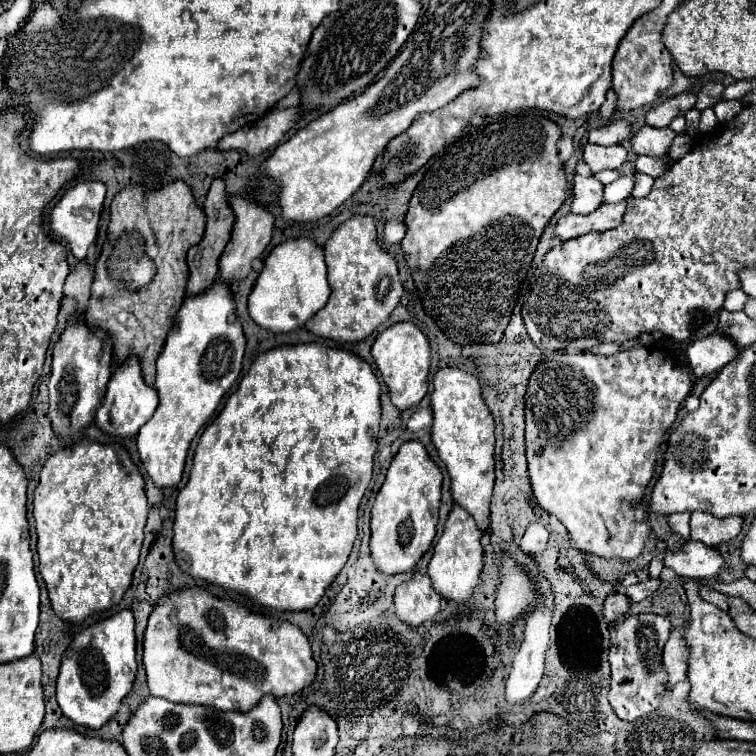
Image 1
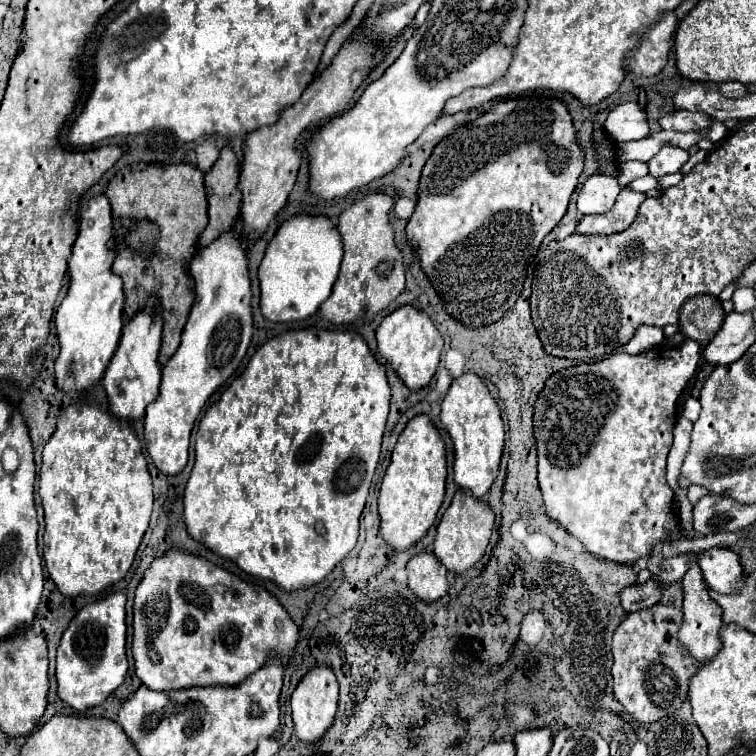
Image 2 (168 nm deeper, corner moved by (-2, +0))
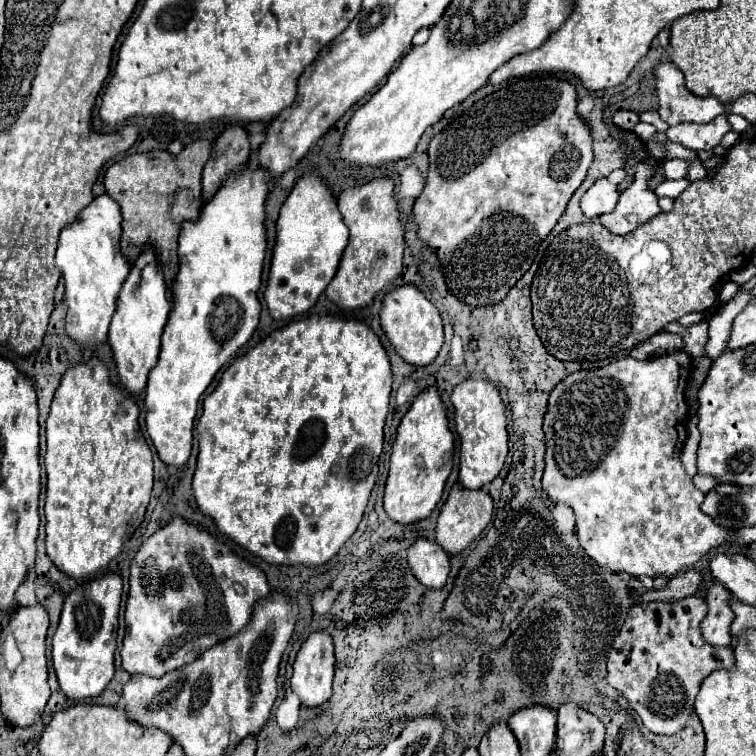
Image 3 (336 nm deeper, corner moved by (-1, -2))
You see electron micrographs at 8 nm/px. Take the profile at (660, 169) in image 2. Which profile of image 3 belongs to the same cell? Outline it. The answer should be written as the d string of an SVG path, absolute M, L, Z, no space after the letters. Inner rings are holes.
M680 158L664 160L664 164L662 164L662 170L664 170L666 178L686 178L688 168L690 168L690 162L688 160L680 160Z

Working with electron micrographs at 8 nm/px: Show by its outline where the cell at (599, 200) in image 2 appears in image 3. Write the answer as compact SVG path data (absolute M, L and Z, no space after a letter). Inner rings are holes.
M600 178L598 182L594 182L594 186L582 196L582 212L586 214L586 218L598 218L602 214L608 214L616 208L618 204L618 188L614 184L610 184L606 178Z

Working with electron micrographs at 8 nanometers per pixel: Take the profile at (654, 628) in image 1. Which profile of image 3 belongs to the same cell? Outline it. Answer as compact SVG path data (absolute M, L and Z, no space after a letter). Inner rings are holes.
M690 596L676 602L638 604L628 610L626 622L612 642L612 650L608 654L608 684L616 686L616 690L628 698L630 706L640 712L644 726L654 734L676 734L682 730L694 712L694 698L698 694L700 682L714 670L730 670L734 666L732 646L718 648L704 642L700 634L700 622L704 620L706 612L708 606L704 596Z

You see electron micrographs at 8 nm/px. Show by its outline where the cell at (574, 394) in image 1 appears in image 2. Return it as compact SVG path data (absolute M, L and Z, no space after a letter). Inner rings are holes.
M687 340L685 344L677 346L677 348L653 348L647 350L639 356L631 356L627 352L615 352L605 360L597 360L593 364L579 364L579 366L571 366L565 368L561 372L555 372L553 376L549 376L549 380L545 382L543 392L539 392L537 400L535 400L535 414L533 414L533 432L537 438L537 454L539 454L539 488L543 494L543 502L547 508L547 516L557 520L567 532L571 532L571 536L575 536L583 548L599 558L611 560L611 562L619 562L619 564L631 564L639 558L645 558L651 548L665 540L665 528L667 530L677 530L679 528L679 520L671 514L673 510L673 490L669 488L667 480L665 480L665 464L667 464L667 454L669 448L673 444L673 426L677 422L677 400L681 396L681 392L685 390L685 386L689 384L689 380L695 376L699 366L699 344L695 344L693 340Z

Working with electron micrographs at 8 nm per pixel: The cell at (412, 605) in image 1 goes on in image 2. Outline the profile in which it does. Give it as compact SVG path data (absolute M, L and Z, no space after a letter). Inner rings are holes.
M423 552L407 564L407 586L421 602L429 604L447 594L445 574L447 570L435 560L435 556L431 552Z

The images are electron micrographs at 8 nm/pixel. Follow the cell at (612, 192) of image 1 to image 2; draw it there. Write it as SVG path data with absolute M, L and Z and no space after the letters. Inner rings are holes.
M643 176L643 178L637 178L637 180L633 180L627 188L631 188L631 190L635 190L635 192L647 192L647 190L651 190L651 188L659 188L659 184L657 184L657 180L653 178L653 176Z

